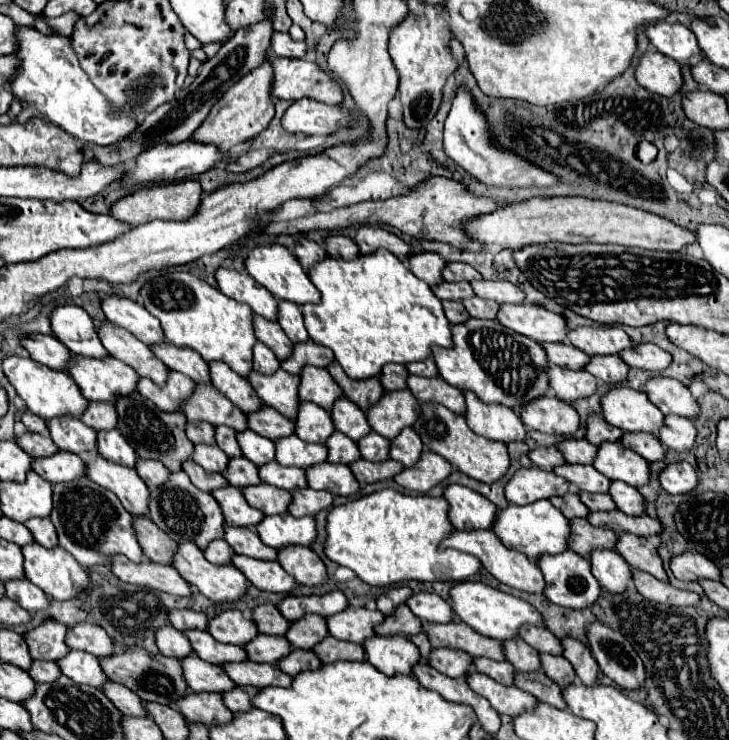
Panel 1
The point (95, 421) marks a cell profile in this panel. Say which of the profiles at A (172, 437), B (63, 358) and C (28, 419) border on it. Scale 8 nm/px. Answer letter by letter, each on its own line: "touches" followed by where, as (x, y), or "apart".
A: touches (117, 416)
B: apart
C: apart

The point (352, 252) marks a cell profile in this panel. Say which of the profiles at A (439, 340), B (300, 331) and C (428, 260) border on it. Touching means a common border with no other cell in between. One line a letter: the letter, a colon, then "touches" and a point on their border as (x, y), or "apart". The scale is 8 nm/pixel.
A: touches (343, 259)
B: apart
C: apart

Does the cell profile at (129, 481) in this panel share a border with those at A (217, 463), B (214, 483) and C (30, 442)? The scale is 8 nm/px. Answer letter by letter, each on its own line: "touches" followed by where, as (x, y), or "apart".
A: apart
B: apart
C: apart

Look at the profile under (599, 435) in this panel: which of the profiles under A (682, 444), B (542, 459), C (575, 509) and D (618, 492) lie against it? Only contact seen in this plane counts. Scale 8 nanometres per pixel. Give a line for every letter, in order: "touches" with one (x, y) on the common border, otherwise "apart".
A: apart
B: apart
C: apart
D: apart

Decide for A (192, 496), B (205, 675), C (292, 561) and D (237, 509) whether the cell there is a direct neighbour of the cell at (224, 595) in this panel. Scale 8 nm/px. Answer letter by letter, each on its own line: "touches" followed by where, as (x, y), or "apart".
A: touches (192, 543)
B: apart
C: apart
D: apart

